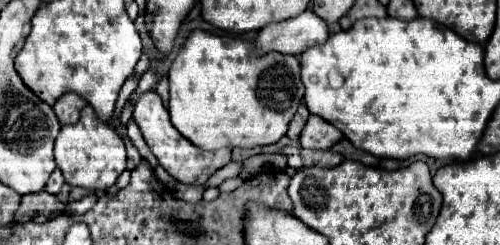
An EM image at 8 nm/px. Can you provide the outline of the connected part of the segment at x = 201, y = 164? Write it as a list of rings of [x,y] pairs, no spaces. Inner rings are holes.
[[[155,89],[145,91],[135,107],[133,107],[133,119],[139,125],[145,143],[151,147],[153,155],[159,159],[161,167],[175,177],[181,183],[193,183],[193,185],[203,185],[219,167],[227,165],[231,161],[231,149],[217,149],[217,151],[203,151],[197,145],[193,145],[189,139],[185,139],[169,121],[169,113]]]

